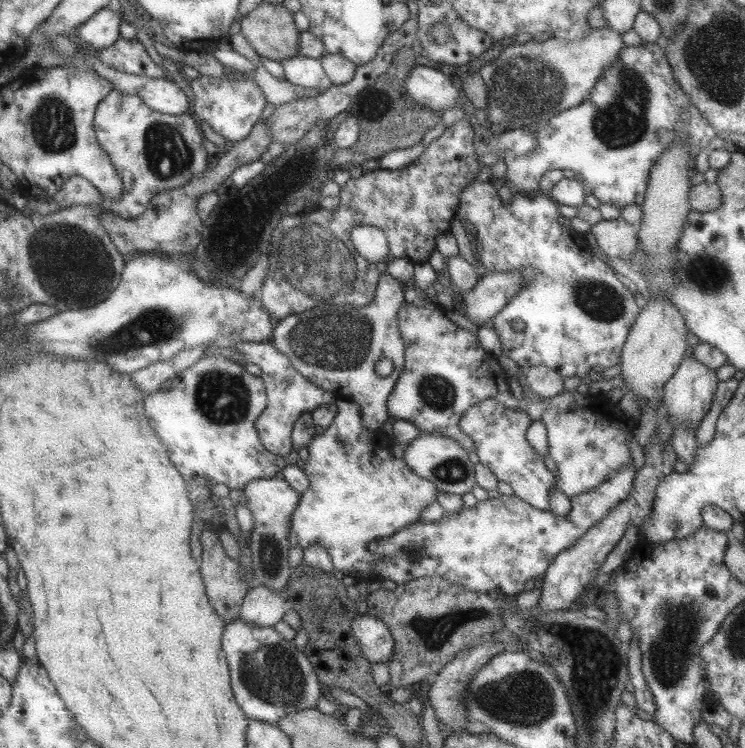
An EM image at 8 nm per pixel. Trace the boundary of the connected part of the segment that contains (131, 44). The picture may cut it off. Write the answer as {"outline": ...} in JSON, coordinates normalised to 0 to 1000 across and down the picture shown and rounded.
{"outline":[[[184,48],[179,52],[161,49],[150,61],[130,70],[136,84],[156,94],[179,100],[193,100],[201,104],[228,104],[228,98],[204,82],[193,60]]]}

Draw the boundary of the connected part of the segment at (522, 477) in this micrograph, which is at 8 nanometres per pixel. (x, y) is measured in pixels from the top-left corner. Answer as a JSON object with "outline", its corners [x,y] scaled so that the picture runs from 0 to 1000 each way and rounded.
{"outline":[[[660,531],[628,545],[617,560],[616,571],[638,594],[643,618],[655,623],[670,643],[685,647],[690,662],[705,672],[736,683],[737,666],[748,651],[748,639],[733,624],[730,610],[722,607],[706,586],[713,563],[709,552],[682,545]]]}

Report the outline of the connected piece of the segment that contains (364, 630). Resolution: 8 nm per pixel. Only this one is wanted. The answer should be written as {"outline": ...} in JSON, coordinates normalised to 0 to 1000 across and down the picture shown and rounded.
{"outline":[[[494,820],[481,822],[472,829],[472,849],[494,884],[523,885],[529,874],[529,853],[513,829]]]}

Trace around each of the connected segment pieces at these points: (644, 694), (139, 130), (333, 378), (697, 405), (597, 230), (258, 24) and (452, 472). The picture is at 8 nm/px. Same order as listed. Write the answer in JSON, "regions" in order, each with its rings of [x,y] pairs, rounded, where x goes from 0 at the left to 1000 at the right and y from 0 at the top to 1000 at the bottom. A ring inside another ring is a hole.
{"regions":[[[[854,856],[846,858],[846,893],[844,908],[851,916],[851,926],[854,944],[859,953],[864,957],[875,957],[881,949],[875,924],[868,916],[868,909],[862,900],[859,888],[859,864]]],[[[152,118],[132,140],[125,166],[137,202],[148,209],[156,231],[164,237],[166,259],[164,266],[148,270],[115,238],[99,234],[72,259],[71,266],[82,278],[129,274],[168,293],[183,291],[196,281],[204,262],[242,251],[255,238],[279,227],[278,190],[256,150],[243,154],[209,150],[185,127]]],[[[517,364],[507,376],[503,397],[487,410],[464,410],[440,405],[428,406],[426,410],[407,414],[405,417],[383,422],[369,430],[368,447],[362,457],[368,459],[370,468],[384,475],[392,489],[408,505],[419,509],[424,516],[446,524],[451,535],[459,533],[478,539],[486,549],[489,572],[502,578],[513,572],[515,564],[523,559],[519,536],[530,520],[530,513],[537,505],[537,499],[544,491],[544,460],[537,444],[534,416],[544,405],[540,380],[523,365]],[[511,479],[528,481],[529,495],[521,503],[510,503],[505,497],[505,485]]],[[[919,475],[902,505],[891,515],[891,532],[889,532],[891,537],[887,543],[891,543],[906,564],[928,567],[933,570],[936,578],[941,561],[954,547],[965,509],[962,496],[937,484],[930,476]]],[[[835,290],[813,294],[793,302],[793,311],[799,316],[804,334],[824,346],[843,348],[854,338],[858,321],[855,302],[842,298]]],[[[352,1],[344,12],[326,21],[322,35],[321,41],[349,75],[380,83],[380,80],[392,78],[401,71],[404,43],[395,32],[395,17],[381,9],[379,4],[368,5]]],[[[564,580],[546,594],[541,614],[553,631],[557,631],[564,639],[583,646],[587,655],[620,663],[631,658],[639,647],[638,620],[631,616],[628,602],[607,586],[599,586],[593,582]]]]}

